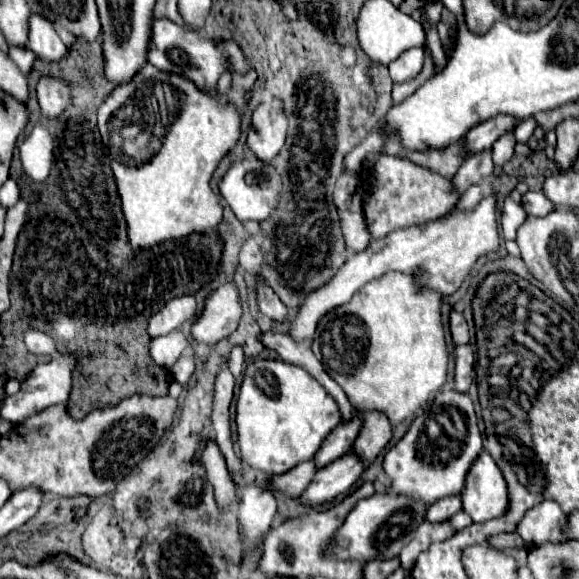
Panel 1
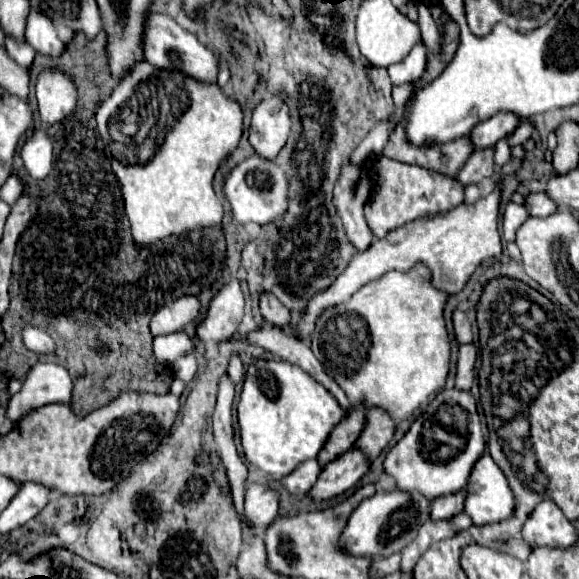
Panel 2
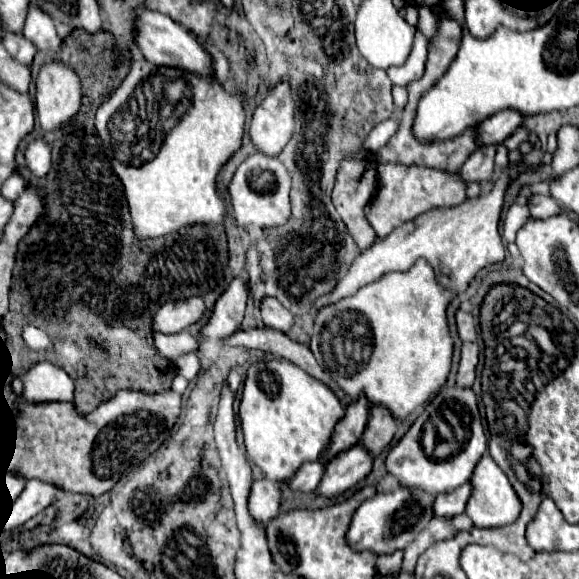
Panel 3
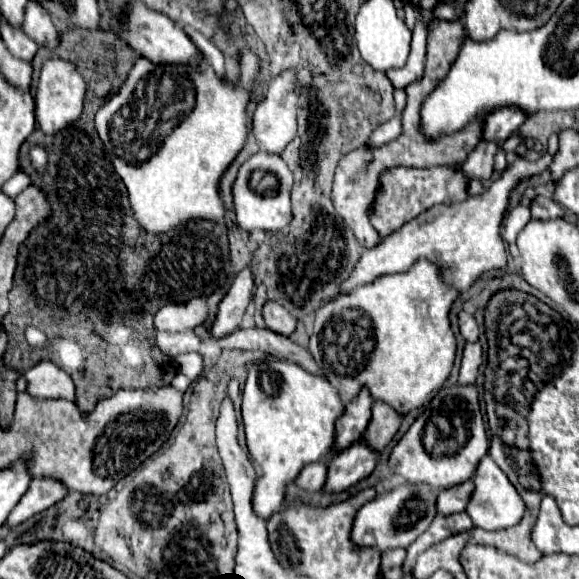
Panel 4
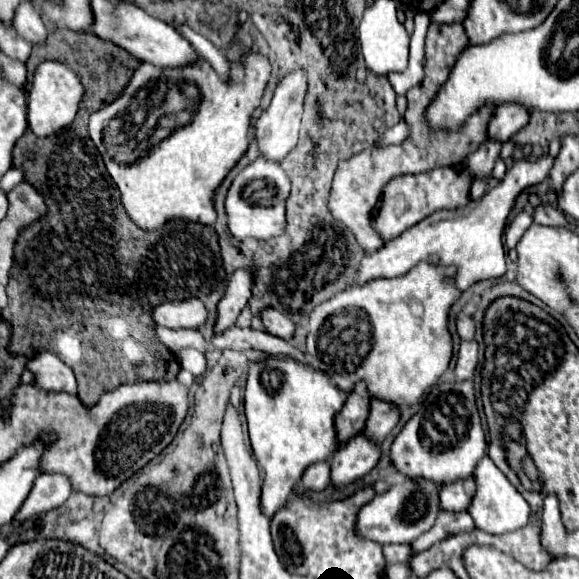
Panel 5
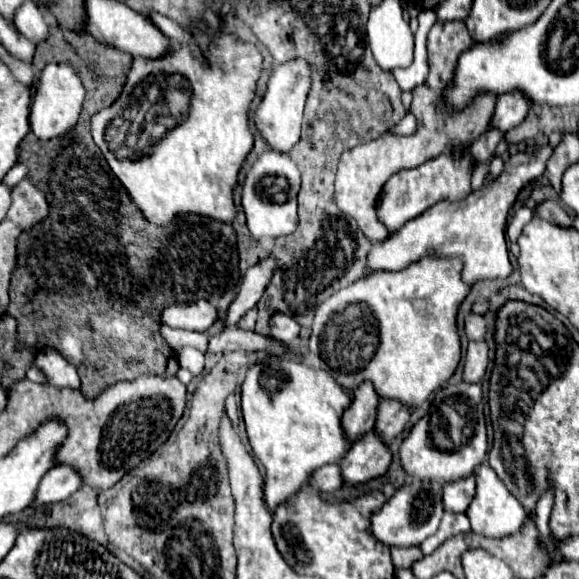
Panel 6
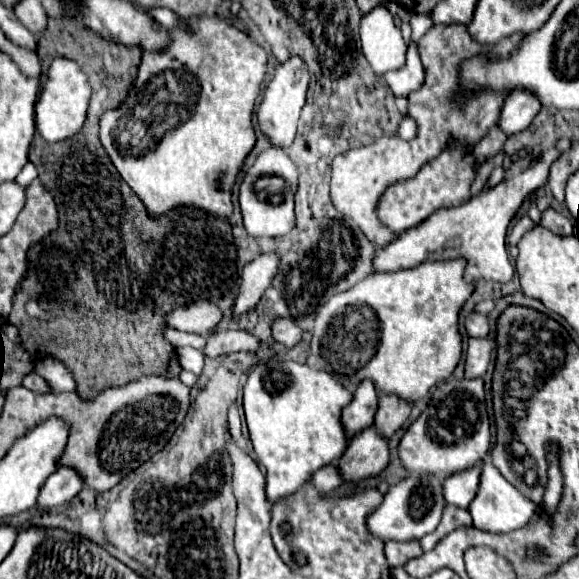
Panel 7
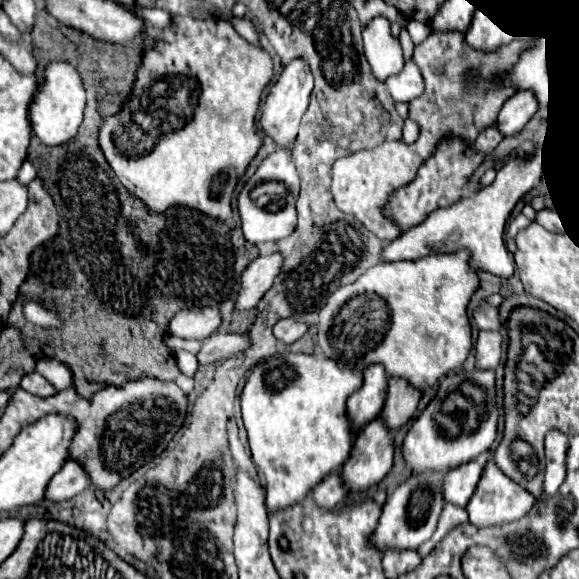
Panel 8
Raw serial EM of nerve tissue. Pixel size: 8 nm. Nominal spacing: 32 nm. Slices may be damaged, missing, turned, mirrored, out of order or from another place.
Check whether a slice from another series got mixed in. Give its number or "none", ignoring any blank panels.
none

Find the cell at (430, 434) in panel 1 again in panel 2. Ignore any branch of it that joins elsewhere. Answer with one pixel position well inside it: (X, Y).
(436, 458)

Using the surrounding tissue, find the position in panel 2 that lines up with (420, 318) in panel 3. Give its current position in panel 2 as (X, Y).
(420, 318)

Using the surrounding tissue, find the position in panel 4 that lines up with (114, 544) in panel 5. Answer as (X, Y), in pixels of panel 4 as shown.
(113, 540)

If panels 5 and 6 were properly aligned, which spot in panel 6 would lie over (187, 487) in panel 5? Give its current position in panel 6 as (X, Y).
(183, 481)

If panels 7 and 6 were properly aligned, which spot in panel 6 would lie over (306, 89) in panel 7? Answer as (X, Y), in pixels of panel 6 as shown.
(310, 88)

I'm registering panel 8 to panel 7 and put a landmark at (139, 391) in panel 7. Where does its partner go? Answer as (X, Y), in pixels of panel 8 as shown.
(136, 395)

